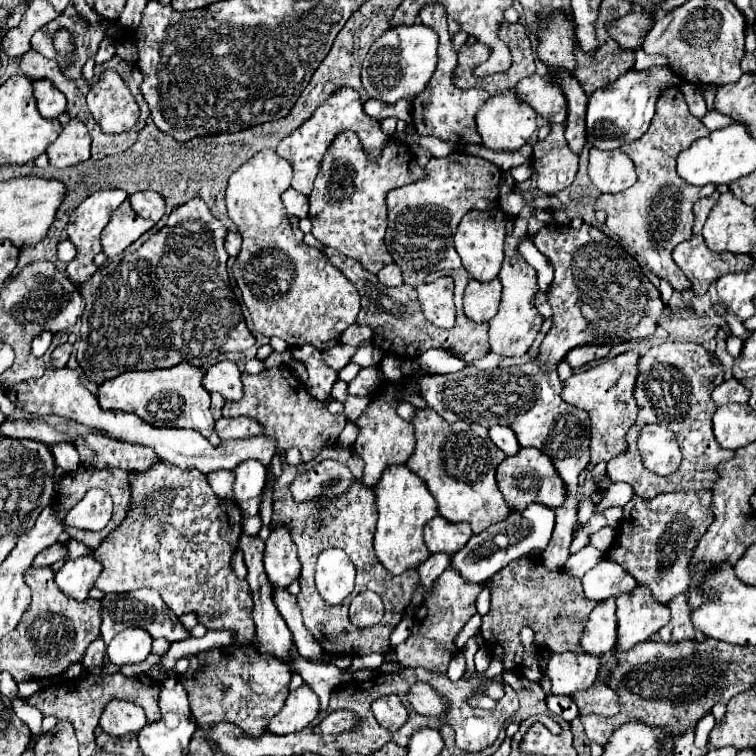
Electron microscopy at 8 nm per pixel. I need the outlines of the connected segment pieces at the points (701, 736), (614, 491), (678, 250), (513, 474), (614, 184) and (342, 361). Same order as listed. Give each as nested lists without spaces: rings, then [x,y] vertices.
[[[709,710],[699,722],[697,722],[697,746],[705,746],[707,744],[707,736],[711,732],[711,728],[715,726],[715,716]]]
[[[615,482],[603,492],[603,498],[595,504],[595,514],[607,510],[609,506],[625,506],[631,500],[631,496],[633,496],[633,488],[629,484]]]
[[[693,234],[687,242],[681,242],[673,250],[672,257],[683,273],[693,282],[693,292],[703,296],[709,284],[727,272],[749,270],[751,258],[747,254],[717,254],[711,252],[703,236]]]
[[[519,448],[515,456],[507,456],[501,466],[497,466],[497,486],[507,502],[509,508],[513,510],[525,510],[527,504],[537,502],[545,504],[549,508],[557,508],[565,500],[565,488],[561,478],[555,472],[553,462],[541,454],[537,448]]]
[[[589,150],[589,178],[601,192],[621,192],[635,184],[633,160],[621,150]]]
[[[372,341],[362,342],[357,348],[345,346],[345,344],[337,344],[335,348],[331,348],[331,350],[323,352],[323,360],[325,360],[325,362],[327,362],[335,372],[339,372],[343,366],[347,366],[347,364],[351,362],[353,354],[355,354],[361,346],[369,344],[372,344]]]

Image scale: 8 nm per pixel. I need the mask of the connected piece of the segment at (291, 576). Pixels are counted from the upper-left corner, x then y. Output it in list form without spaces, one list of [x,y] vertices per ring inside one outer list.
[[[277,526],[265,542],[265,572],[277,588],[287,588],[301,574],[297,546],[285,526]]]

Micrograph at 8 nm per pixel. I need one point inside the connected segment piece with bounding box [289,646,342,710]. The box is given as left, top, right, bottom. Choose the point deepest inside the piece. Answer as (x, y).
(323, 679)

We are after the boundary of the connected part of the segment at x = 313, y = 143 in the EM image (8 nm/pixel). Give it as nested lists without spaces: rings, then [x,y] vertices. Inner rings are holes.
[[[341,88],[337,90],[337,94],[331,94],[325,102],[321,102],[321,106],[317,106],[317,110],[313,112],[313,116],[309,120],[303,122],[303,126],[299,126],[297,130],[293,130],[287,138],[283,138],[277,146],[277,154],[281,158],[287,158],[293,166],[293,182],[291,186],[295,190],[299,190],[301,194],[309,196],[313,190],[313,180],[317,176],[317,168],[321,164],[321,158],[325,154],[325,150],[329,148],[331,140],[341,132],[341,130],[353,130],[357,132],[363,150],[369,158],[377,158],[377,154],[381,154],[385,142],[387,142],[387,134],[383,134],[381,124],[373,118],[369,118],[363,112],[363,102],[361,102],[361,94],[353,88]]]

